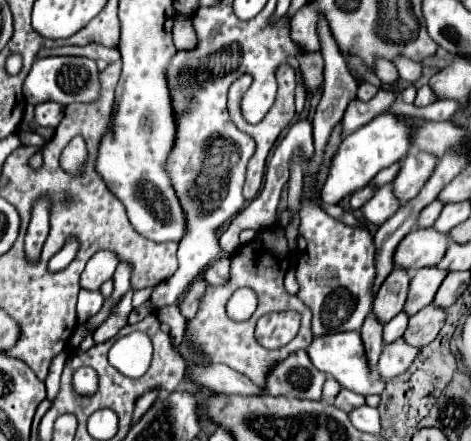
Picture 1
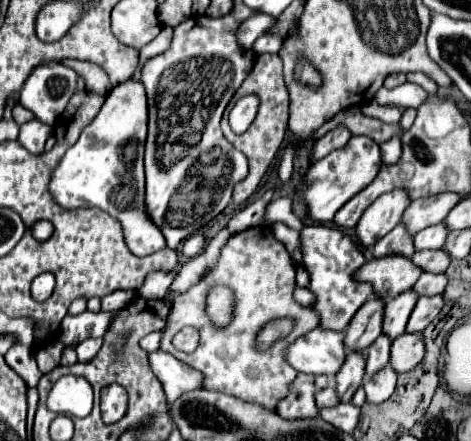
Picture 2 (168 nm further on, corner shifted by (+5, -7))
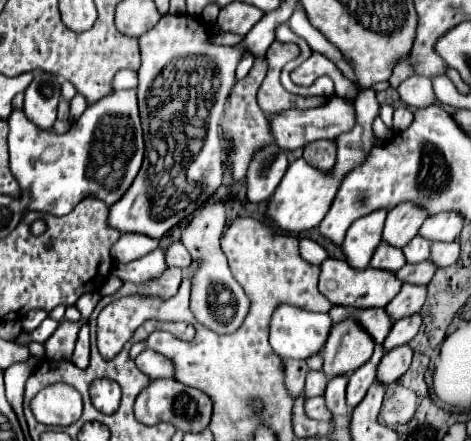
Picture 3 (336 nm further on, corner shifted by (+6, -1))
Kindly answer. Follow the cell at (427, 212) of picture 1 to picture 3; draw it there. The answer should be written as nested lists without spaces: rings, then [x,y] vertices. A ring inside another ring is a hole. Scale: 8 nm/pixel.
[[[384,241],[378,245],[378,249],[372,255],[370,267],[372,269],[382,269],[382,271],[390,271],[396,273],[402,265],[404,265],[404,253],[400,249],[392,249],[388,245],[384,245]]]

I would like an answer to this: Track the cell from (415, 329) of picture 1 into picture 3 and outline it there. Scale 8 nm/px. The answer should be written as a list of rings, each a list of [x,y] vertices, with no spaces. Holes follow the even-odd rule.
[[[400,345],[388,351],[376,367],[376,381],[382,385],[394,383],[408,371],[410,363],[412,363],[412,349],[408,349],[408,345]]]

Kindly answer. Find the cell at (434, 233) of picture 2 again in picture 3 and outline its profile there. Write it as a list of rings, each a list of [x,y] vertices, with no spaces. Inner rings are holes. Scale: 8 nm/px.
[[[414,237],[412,243],[408,243],[404,249],[404,257],[406,257],[406,263],[420,263],[420,261],[426,261],[428,259],[428,253],[430,253],[430,241],[424,241],[422,237]]]

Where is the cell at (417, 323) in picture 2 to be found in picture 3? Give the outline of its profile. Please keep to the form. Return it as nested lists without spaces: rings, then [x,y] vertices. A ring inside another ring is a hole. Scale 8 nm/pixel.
[[[420,315],[418,317],[406,317],[406,321],[396,321],[388,333],[388,337],[384,339],[382,347],[384,351],[390,351],[394,347],[406,345],[420,329]]]

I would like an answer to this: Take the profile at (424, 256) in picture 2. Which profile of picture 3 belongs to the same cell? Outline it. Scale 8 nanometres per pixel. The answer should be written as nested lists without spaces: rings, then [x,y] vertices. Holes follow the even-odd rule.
[[[422,261],[420,265],[404,265],[396,277],[402,283],[410,283],[410,285],[428,285],[428,281],[432,279],[436,267],[430,261]]]

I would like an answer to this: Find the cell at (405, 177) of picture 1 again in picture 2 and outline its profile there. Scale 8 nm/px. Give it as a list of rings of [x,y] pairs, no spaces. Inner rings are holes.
[[[395,189],[381,195],[381,199],[377,199],[357,223],[359,243],[363,247],[377,243],[377,239],[387,235],[395,225],[401,223],[401,217],[409,207],[409,203],[411,203],[411,197],[405,189]]]

